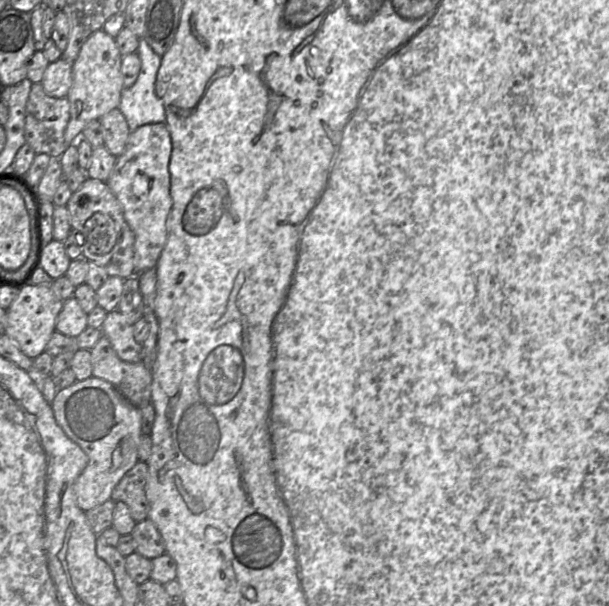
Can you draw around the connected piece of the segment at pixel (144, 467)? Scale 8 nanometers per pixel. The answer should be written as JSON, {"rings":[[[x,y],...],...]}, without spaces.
{"rings":[[[137,461],[114,487],[111,499],[124,502],[136,522],[149,517],[149,503],[146,497],[148,465],[145,461]]]}

